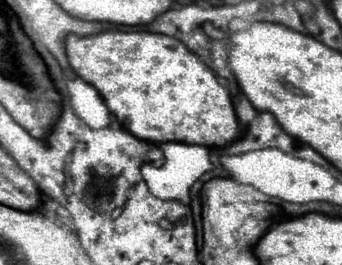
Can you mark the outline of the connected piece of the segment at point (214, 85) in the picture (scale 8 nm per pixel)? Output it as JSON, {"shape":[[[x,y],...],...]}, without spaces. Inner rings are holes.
{"shape":[[[104,30],[104,32],[98,32],[98,34],[90,34],[90,36],[76,36],[76,34],[68,34],[66,40],[64,40],[64,46],[66,46],[66,56],[68,56],[68,62],[72,58],[72,70],[84,80],[88,82],[90,86],[94,86],[104,104],[108,106],[108,110],[116,116],[116,120],[128,128],[128,132],[132,132],[136,138],[140,140],[146,140],[146,142],[186,142],[186,144],[200,144],[200,146],[226,146],[230,144],[232,140],[238,140],[240,138],[240,128],[236,128],[236,112],[232,112],[232,100],[230,100],[230,94],[228,90],[218,82],[216,74],[194,54],[190,52],[180,40],[176,40],[172,36],[166,36],[166,34],[156,34],[156,32],[120,32],[120,30]]]}

